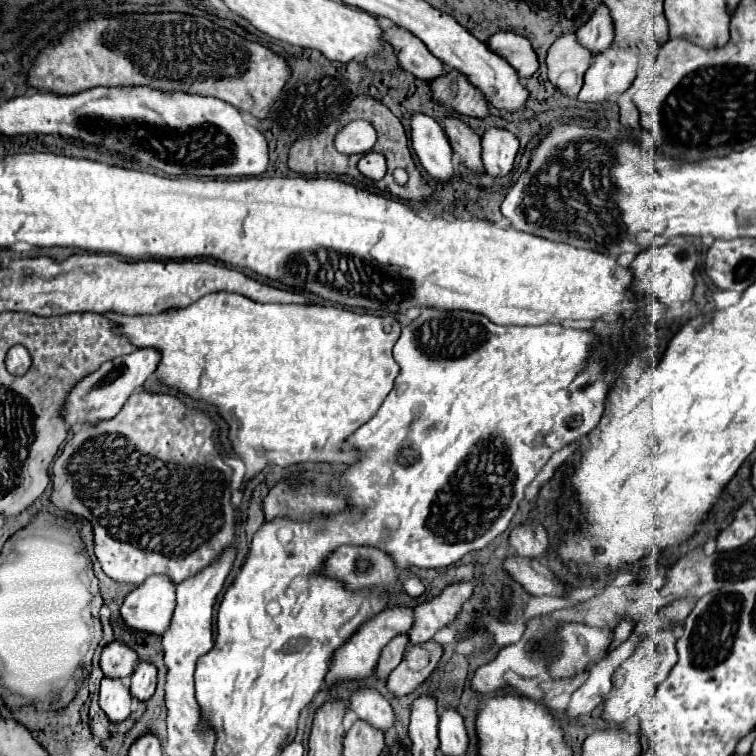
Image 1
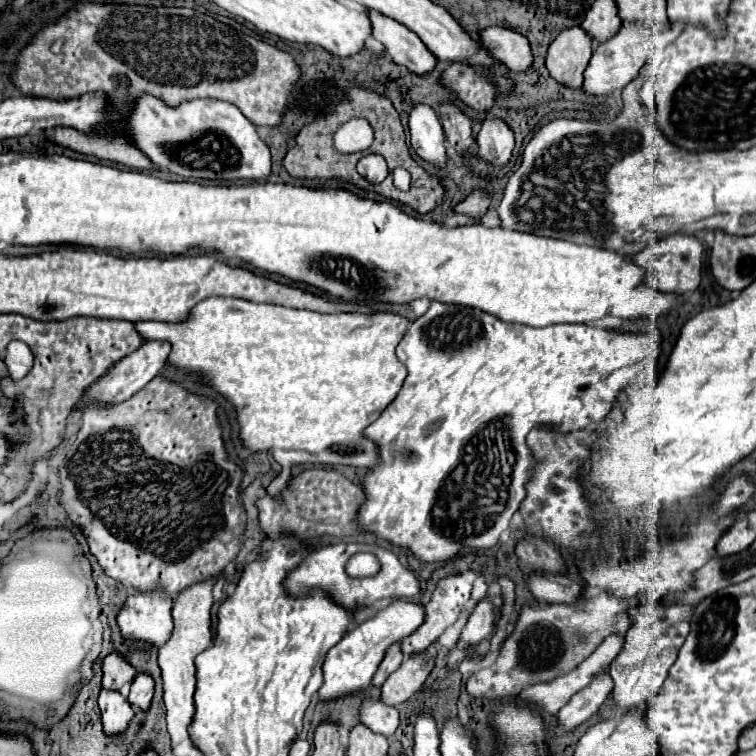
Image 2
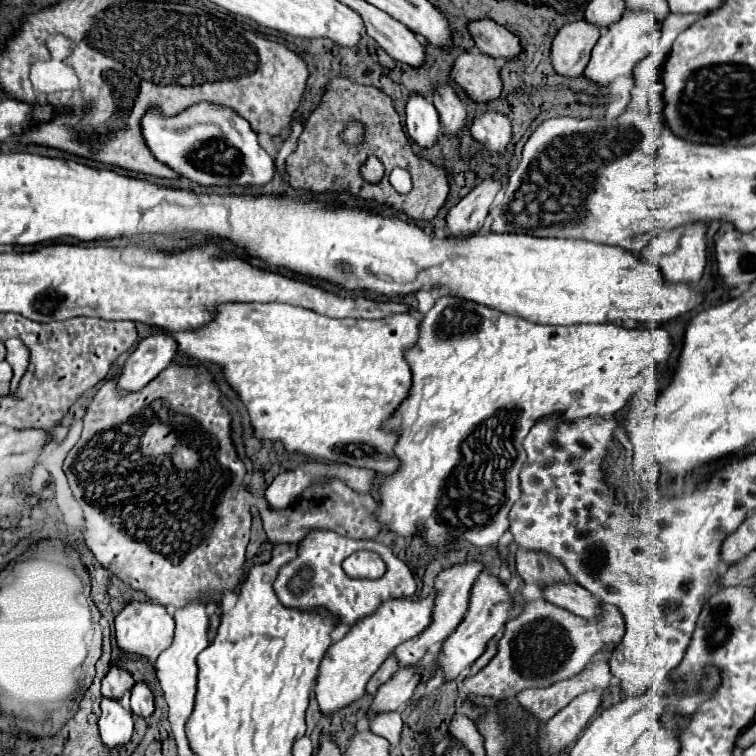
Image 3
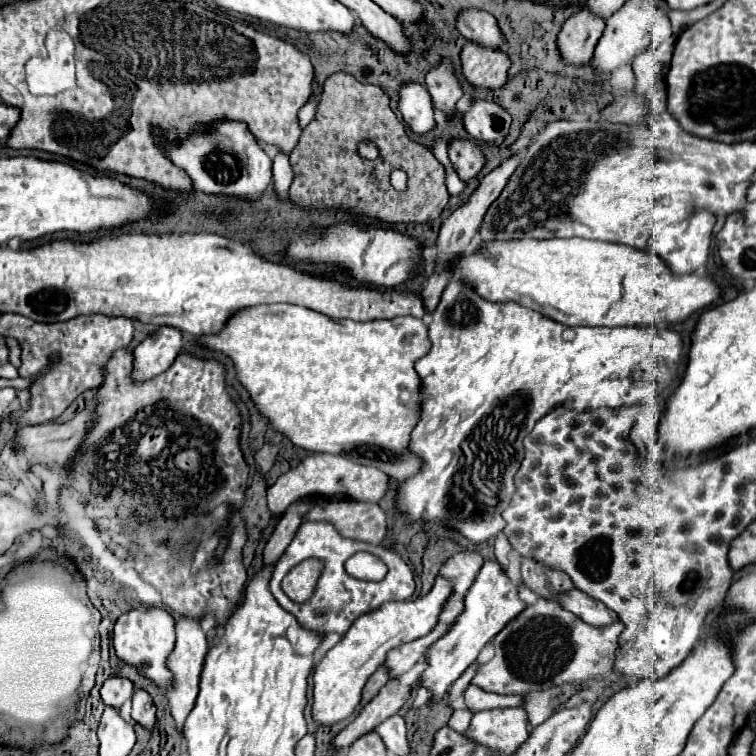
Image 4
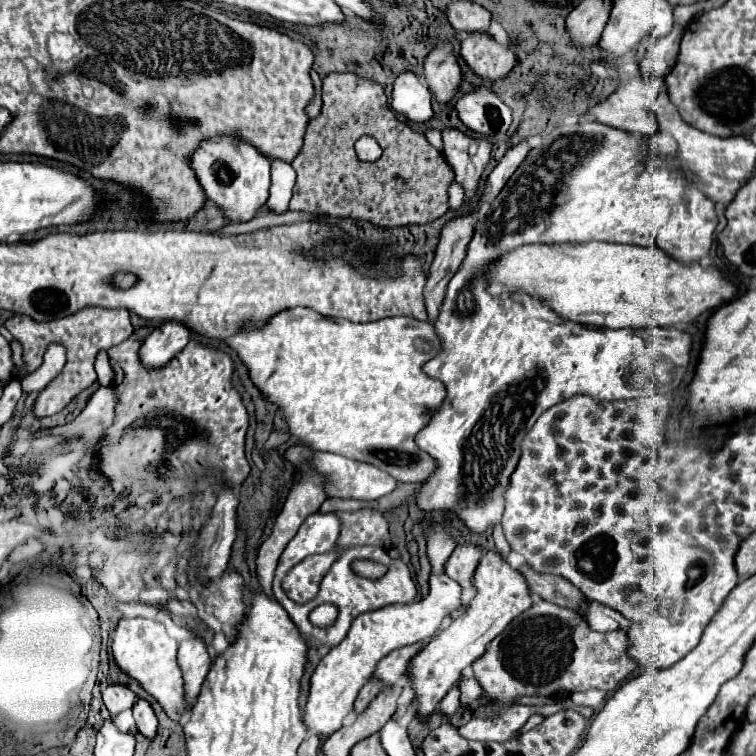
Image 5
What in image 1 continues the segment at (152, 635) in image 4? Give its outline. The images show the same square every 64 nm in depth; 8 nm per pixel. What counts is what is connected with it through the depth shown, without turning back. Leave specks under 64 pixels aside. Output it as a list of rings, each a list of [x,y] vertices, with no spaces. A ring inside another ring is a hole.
[[[150,576],[140,588],[130,592],[120,608],[120,616],[124,624],[134,630],[134,632],[144,632],[144,634],[156,634],[164,636],[168,630],[168,624],[172,620],[172,612],[176,606],[176,586],[170,582],[166,576]]]

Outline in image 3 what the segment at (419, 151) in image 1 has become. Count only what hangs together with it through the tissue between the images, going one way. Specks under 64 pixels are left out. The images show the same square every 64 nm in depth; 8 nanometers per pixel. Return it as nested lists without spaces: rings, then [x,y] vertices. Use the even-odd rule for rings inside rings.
[[[410,92],[406,100],[406,128],[408,134],[420,144],[420,146],[432,146],[436,144],[440,136],[440,120],[434,104],[418,94]]]

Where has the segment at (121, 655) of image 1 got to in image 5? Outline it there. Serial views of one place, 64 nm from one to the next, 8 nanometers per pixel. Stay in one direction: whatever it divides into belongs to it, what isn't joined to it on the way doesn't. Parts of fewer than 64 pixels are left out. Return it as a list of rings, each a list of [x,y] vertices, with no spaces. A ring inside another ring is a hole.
[[[108,686],[102,692],[102,700],[112,716],[118,716],[122,710],[128,710],[136,704],[134,692],[130,692],[126,686]]]

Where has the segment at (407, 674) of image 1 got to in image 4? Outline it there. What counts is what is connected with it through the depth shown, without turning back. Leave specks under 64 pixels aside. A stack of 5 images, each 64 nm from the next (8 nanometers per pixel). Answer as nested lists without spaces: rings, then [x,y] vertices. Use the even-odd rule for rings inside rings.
[[[390,680],[376,694],[376,698],[372,698],[362,708],[362,712],[354,718],[354,722],[348,724],[342,732],[338,732],[334,736],[334,740],[330,744],[336,750],[346,750],[354,740],[358,740],[360,736],[364,736],[366,732],[372,732],[374,726],[382,724],[386,718],[390,718],[392,714],[396,714],[402,708],[408,692],[410,692],[408,686],[402,686],[398,680]]]

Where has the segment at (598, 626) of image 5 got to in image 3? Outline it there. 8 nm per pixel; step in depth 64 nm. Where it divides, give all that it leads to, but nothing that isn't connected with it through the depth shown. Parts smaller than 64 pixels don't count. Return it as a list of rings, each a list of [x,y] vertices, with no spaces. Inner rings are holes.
[[[576,582],[546,586],[542,590],[542,596],[548,602],[552,602],[552,604],[556,604],[556,606],[560,606],[560,608],[576,614],[576,616],[584,616],[588,620],[602,614],[600,600],[596,600],[586,588],[578,586]]]

